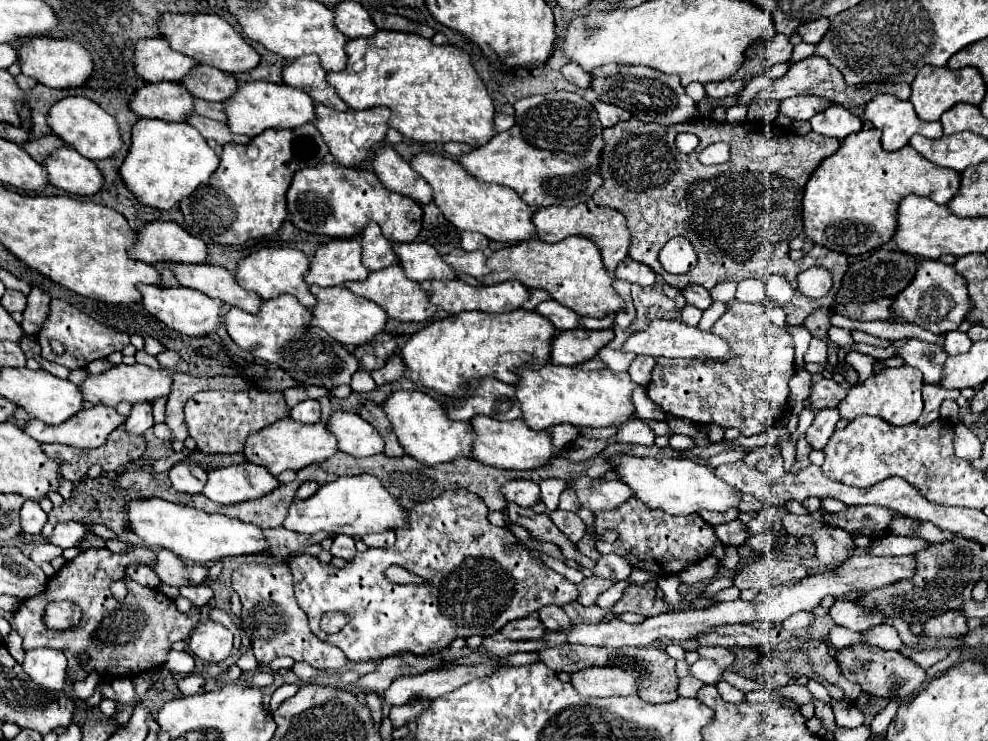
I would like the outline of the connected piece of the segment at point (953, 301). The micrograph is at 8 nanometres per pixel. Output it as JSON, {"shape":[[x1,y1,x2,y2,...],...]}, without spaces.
{"shape":[[925,259,919,263,917,275,911,285,893,299,893,319,889,319,889,323,915,323,931,333,947,333,959,327,969,307,971,301,967,297,965,279,951,265,945,265,935,259]]}

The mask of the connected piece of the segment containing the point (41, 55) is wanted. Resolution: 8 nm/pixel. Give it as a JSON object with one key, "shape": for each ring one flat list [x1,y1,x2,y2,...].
{"shape":[[37,37,37,39,27,41,17,53,21,59,21,73,25,73,27,77,33,77,37,83,41,83,45,87,53,87,53,89,81,87,95,73,95,63,93,63,93,57,89,55,89,51,71,39]]}

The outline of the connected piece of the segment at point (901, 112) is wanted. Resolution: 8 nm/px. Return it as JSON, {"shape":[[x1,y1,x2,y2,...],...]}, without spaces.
{"shape":[[877,95,869,101,865,105,865,117,883,133,881,143,885,151,899,151,915,133,929,139,943,137,939,121,921,121,911,101,901,101,893,95]]}

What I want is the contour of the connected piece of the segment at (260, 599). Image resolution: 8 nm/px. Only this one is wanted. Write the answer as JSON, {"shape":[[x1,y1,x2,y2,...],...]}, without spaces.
{"shape":[[243,563,233,571,233,589,241,597,243,615,241,627,253,643,255,659,267,667,275,657,289,655,295,661,305,661,317,669,337,671,347,665,345,653,315,637,307,625,307,615,295,601,293,575,287,563]]}

